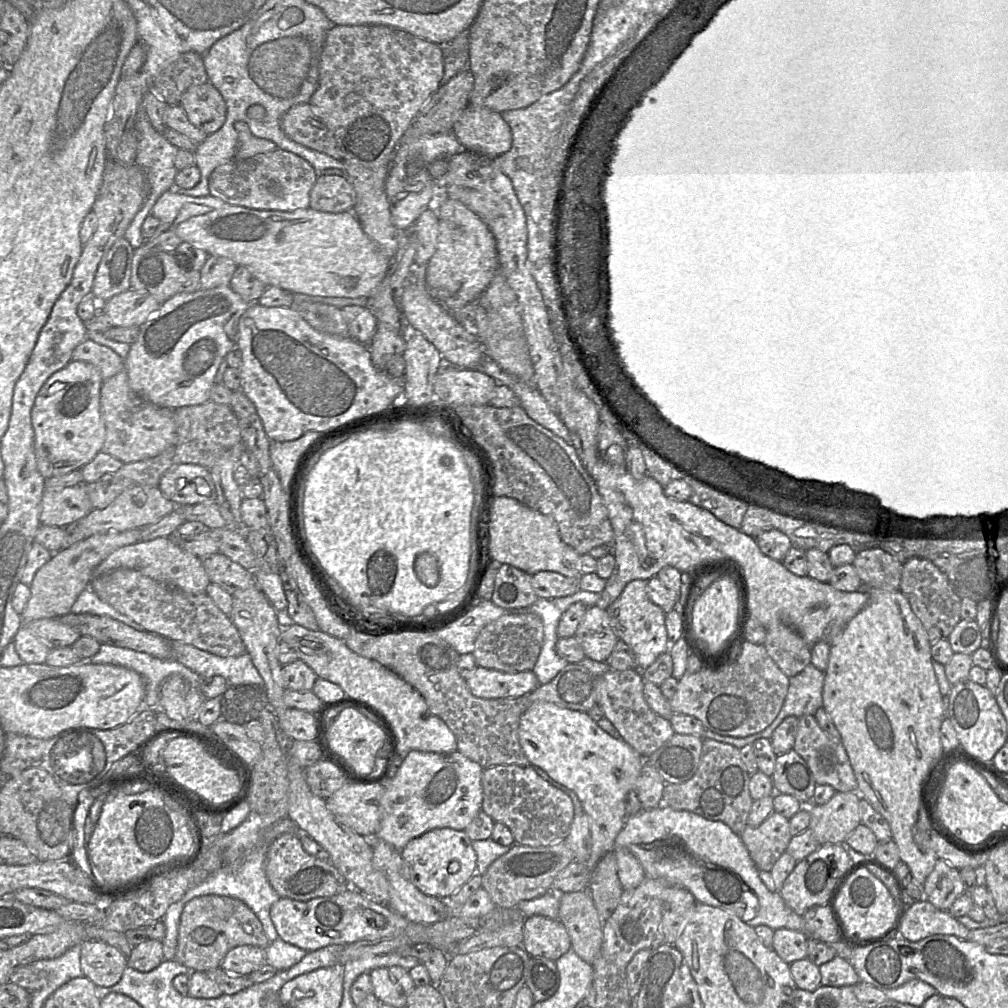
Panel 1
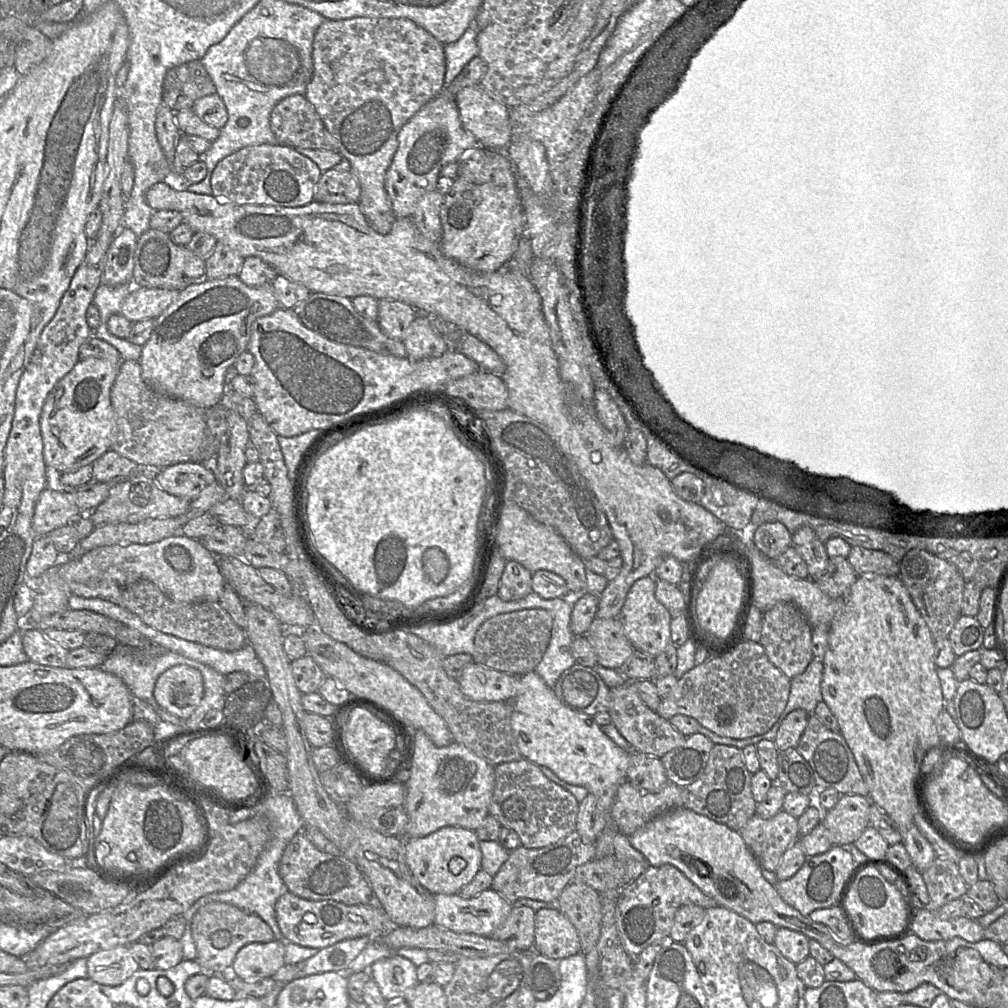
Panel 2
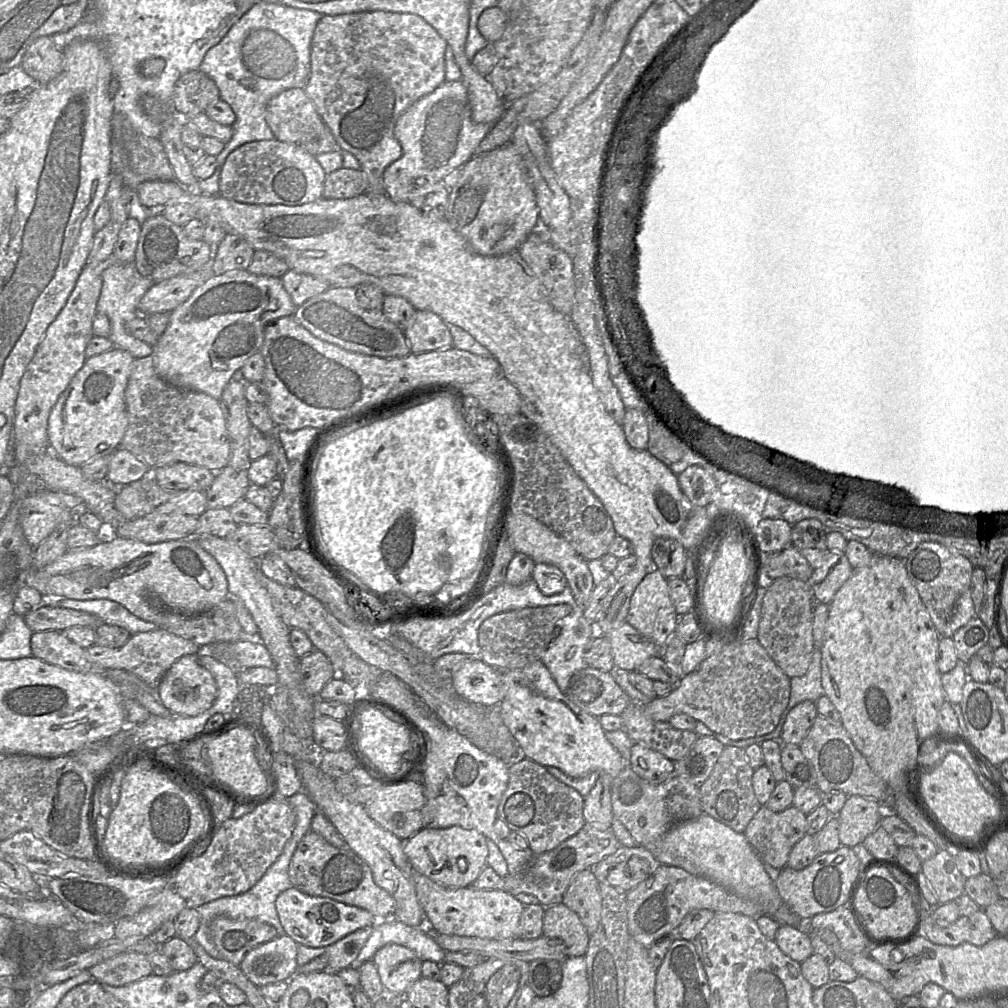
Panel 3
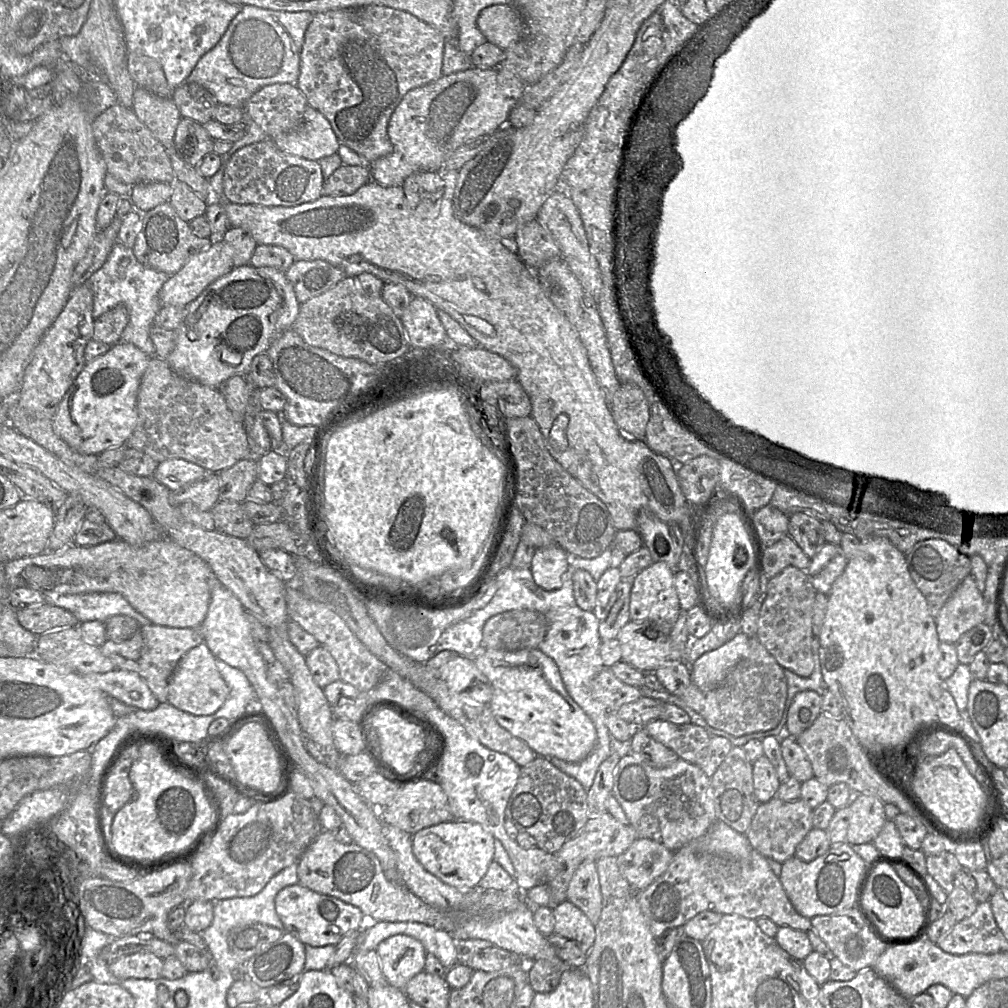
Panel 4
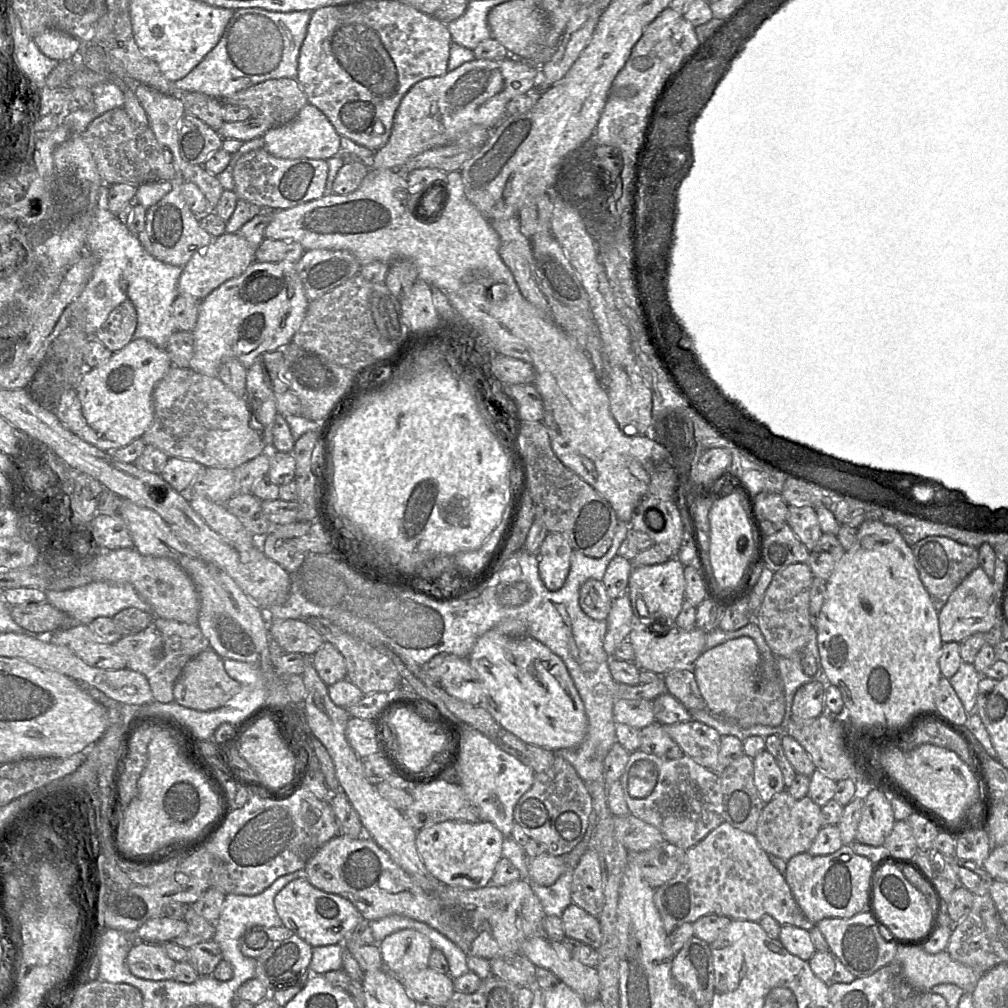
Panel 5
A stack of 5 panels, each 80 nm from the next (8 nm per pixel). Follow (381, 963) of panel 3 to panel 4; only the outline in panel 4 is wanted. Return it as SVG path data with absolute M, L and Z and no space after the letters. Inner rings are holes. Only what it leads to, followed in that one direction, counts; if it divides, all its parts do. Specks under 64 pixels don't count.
M398 934L391 936L376 948L385 981L403 989L408 981L424 970L427 951L417 939Z

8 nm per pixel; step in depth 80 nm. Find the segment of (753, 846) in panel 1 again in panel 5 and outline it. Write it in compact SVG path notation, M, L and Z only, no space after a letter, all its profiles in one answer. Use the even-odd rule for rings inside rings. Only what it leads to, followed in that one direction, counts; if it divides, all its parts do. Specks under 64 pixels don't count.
M784 790L764 806L754 836L768 855L772 854L788 861L807 852L822 827L820 806L808 796L795 799Z

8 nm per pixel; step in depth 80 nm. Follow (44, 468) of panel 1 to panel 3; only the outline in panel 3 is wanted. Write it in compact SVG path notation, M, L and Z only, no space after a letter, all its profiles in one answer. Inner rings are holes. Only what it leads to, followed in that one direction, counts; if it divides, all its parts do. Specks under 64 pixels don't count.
M118 347L86 359L84 366L73 377L50 412L47 433L49 449L53 455L68 465L82 467L95 459L111 455L120 447L128 426L124 394L133 361L129 352Z

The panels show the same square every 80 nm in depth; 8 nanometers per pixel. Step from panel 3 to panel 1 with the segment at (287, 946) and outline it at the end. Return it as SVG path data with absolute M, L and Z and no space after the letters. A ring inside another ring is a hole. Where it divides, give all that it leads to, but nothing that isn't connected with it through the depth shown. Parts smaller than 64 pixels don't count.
M238 946L231 949L220 968L232 975L247 976L266 964L265 949L256 946Z

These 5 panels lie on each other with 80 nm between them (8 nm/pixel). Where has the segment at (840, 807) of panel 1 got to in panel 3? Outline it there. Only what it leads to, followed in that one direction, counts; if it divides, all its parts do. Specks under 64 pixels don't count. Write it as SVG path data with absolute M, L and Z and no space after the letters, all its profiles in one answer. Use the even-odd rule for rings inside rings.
M852 795L836 816L841 845L853 847L862 844L877 826L881 826L882 807L875 799Z

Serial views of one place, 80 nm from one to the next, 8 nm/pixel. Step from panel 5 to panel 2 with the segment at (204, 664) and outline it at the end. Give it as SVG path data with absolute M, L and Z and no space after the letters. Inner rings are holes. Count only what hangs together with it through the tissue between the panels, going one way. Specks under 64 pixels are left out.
M188 665L174 666L165 671L154 688L157 705L184 720L195 712L203 695L202 674Z

